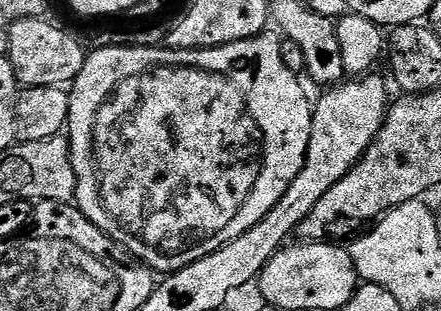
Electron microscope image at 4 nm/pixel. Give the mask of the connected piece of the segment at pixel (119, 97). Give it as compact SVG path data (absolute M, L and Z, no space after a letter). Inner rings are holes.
M266 30L261 35L251 38L250 40L240 40L224 44L218 48L196 48L195 50L179 50L158 46L155 48L93 48L88 53L83 62L83 70L73 80L71 87L68 89L69 94L69 123L67 125L67 135L69 137L69 149L71 150L71 166L77 179L77 195L75 197L76 208L83 213L103 234L116 242L120 248L132 254L135 259L152 268L154 273L168 274L178 272L185 268L191 262L199 262L199 258L207 258L215 250L219 250L227 242L247 234L255 222L259 222L271 209L287 194L287 186L295 182L295 174L303 170L303 162L307 158L307 142L311 142L311 122L313 121L313 104L311 96L305 93L305 88L301 85L302 77L298 73L287 70L287 62L283 62L281 53L282 37L276 31ZM217 80L229 80L229 84L237 84L241 92L245 92L245 100L249 100L249 108L253 108L253 116L257 116L257 124L261 124L261 132L265 132L265 168L261 168L261 180L245 192L245 188L225 188L221 192L221 176L217 172L197 172L197 176L189 176L189 156L197 160L197 156L213 156L213 160L221 160L225 152L225 144L229 144L229 152L233 148L249 148L249 120L233 120L229 128L225 124L217 124ZM205 144L205 152L197 152ZM189 192L197 196L197 200L189 200ZM189 228L197 228L197 232L217 232L217 236L205 236L205 240L213 240L213 244L189 244Z

